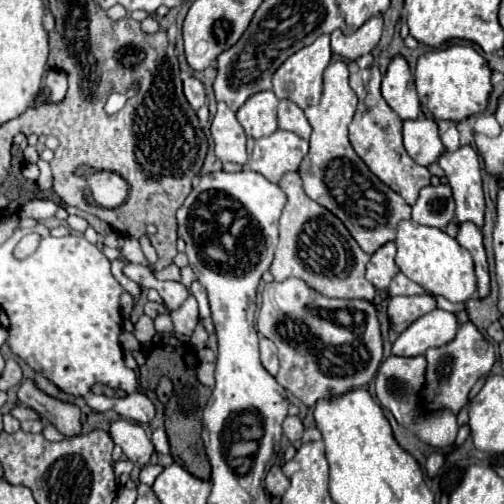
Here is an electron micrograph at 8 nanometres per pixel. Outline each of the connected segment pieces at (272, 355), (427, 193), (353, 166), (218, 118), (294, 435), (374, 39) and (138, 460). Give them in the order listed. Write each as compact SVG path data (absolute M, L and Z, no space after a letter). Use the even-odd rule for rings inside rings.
M260 336L260 360L262 360L262 366L272 376L278 374L278 354L276 354L276 346L270 340L262 338L262 336Z
M448 184L426 186L420 190L420 196L412 206L414 222L446 230L446 226L454 222L454 218L456 218L454 198L452 198L452 188Z
M342 60L330 62L324 72L324 94L316 106L304 110L310 126L310 152L300 164L304 192L328 208L350 230L352 238L366 254L374 254L382 244L396 238L400 220L410 220L410 206L400 194L376 178L368 166L358 158L348 142L348 124L356 112L358 98L348 84L348 64Z
M218 102L218 112L210 126L214 140L214 154L222 162L240 162L246 164L246 134L236 120L236 114L224 104Z
M288 416L284 420L284 434L290 442L294 440L300 440L302 438L302 432L304 432L304 426L302 426L302 420L298 416Z
M380 16L370 18L366 24L362 24L350 36L342 34L340 30L334 30L332 32L332 52L346 62L354 62L378 46L380 34L382 34L382 18Z
M130 420L112 422L110 434L112 434L112 440L124 450L130 462L138 466L146 466L150 462L150 456L154 454L154 446L140 424Z

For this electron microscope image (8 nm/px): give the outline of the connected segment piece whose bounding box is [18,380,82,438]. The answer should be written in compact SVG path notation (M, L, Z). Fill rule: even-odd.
M30 380L22 382L18 388L18 400L30 408L34 408L46 422L56 426L60 434L66 438L78 436L82 432L82 422L80 422L80 408L54 400L40 392Z

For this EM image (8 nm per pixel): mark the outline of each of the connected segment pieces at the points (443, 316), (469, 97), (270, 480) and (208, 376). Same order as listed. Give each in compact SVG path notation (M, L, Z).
M432 310L412 322L392 344L392 354L418 356L428 348L440 348L452 342L458 332L458 320L452 312Z
M454 44L444 50L422 54L418 58L414 78L420 102L434 114L436 120L460 122L488 108L488 98L492 92L492 70L484 56L478 54L471 44Z
M272 466L272 468L270 468L270 472L266 474L264 484L266 484L266 490L268 490L272 496L282 496L282 494L288 490L288 486L290 486L290 482L288 482L288 478L282 474L280 466Z
M210 364L210 366L198 366L198 370L196 370L196 374L198 374L198 380L204 384L204 386L214 386L214 364Z

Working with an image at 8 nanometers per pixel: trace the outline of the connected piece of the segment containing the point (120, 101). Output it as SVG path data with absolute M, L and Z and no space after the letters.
M112 92L112 94L108 96L108 102L106 102L106 112L108 112L108 114L118 112L118 110L124 106L126 100L128 100L126 94L116 94L116 92Z

